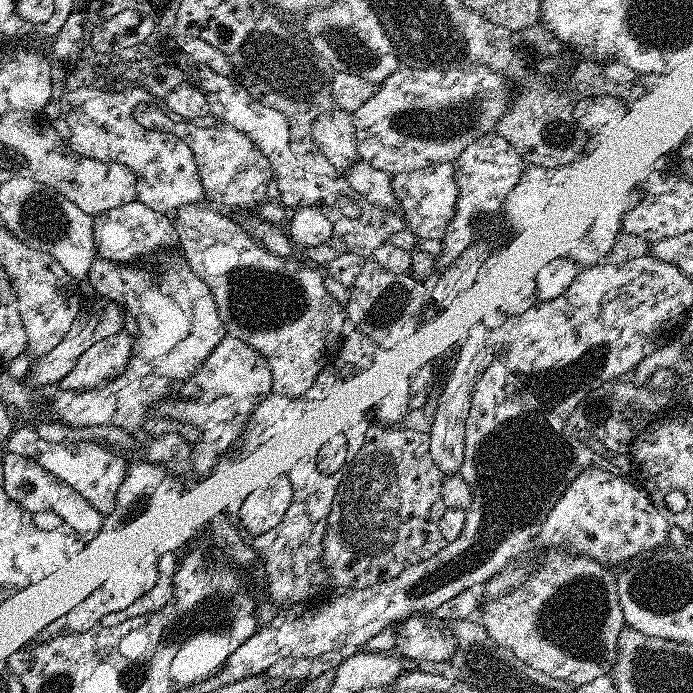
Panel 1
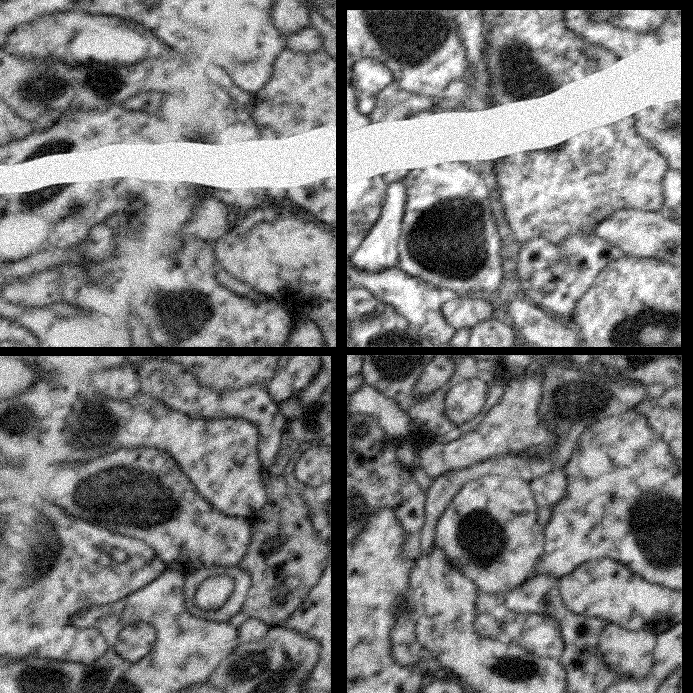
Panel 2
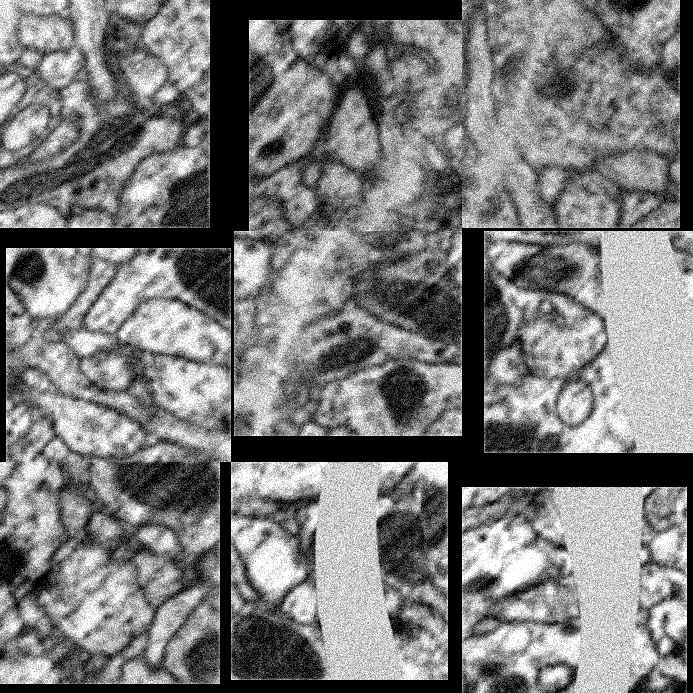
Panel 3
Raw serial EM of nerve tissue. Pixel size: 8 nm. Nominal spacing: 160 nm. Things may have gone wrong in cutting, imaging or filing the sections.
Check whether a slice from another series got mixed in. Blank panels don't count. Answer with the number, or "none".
none

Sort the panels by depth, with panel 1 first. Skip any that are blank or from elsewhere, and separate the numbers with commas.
1, 3, 2

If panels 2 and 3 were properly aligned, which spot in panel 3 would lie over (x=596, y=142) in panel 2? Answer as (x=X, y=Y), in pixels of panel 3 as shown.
(x=607, y=90)

